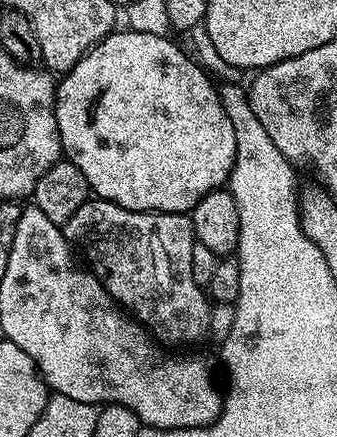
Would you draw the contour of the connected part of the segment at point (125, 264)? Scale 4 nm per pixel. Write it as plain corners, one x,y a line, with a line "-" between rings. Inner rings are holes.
90,199
70,215
62,228
69,245
84,252
87,268
102,283
112,300
139,321
157,342
192,345
209,336
212,305
207,292
194,283
194,271
190,268
194,244
191,216
183,213
139,213
109,201

